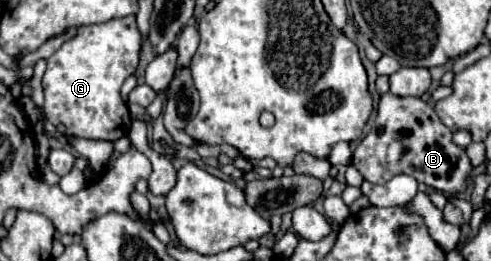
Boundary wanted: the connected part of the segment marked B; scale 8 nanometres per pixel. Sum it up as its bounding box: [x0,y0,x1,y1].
[351,93,471,195]

